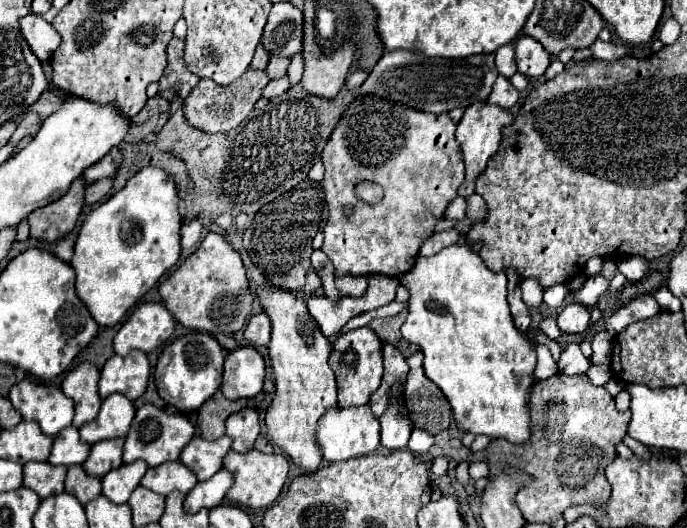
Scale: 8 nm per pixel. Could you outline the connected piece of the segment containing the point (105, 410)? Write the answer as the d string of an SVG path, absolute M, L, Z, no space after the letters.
M122 394L108 396L106 400L102 400L100 414L92 422L86 422L84 426L78 428L80 440L88 444L96 444L106 438L126 436L130 422L134 418L134 412L136 412L134 404Z

